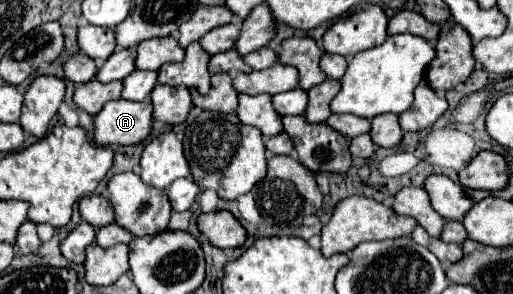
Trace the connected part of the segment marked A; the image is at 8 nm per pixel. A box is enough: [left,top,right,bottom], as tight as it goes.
[94,100,152,146]

